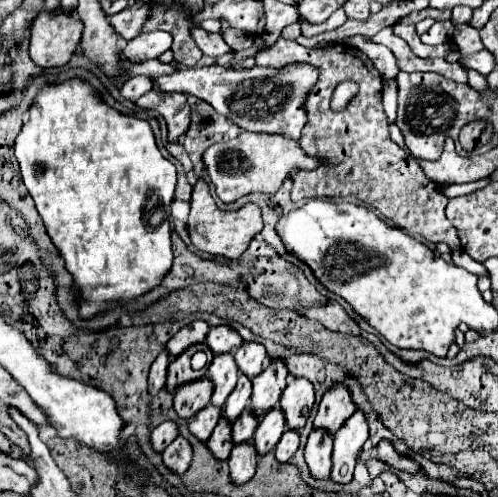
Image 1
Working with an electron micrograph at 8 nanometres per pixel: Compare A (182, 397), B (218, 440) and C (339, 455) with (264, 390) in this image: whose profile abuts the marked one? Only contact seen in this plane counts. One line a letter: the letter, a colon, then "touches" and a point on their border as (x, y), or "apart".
A: apart
B: apart
C: apart

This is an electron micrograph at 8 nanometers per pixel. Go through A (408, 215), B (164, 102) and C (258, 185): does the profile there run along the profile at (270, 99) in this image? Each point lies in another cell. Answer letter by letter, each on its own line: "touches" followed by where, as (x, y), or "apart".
A: touches (305, 92)
B: touches (168, 93)
C: touches (271, 134)

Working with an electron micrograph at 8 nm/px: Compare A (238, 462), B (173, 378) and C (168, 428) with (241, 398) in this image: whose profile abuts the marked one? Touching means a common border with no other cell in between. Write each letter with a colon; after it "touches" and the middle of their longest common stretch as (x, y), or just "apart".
A: apart
B: apart
C: apart

